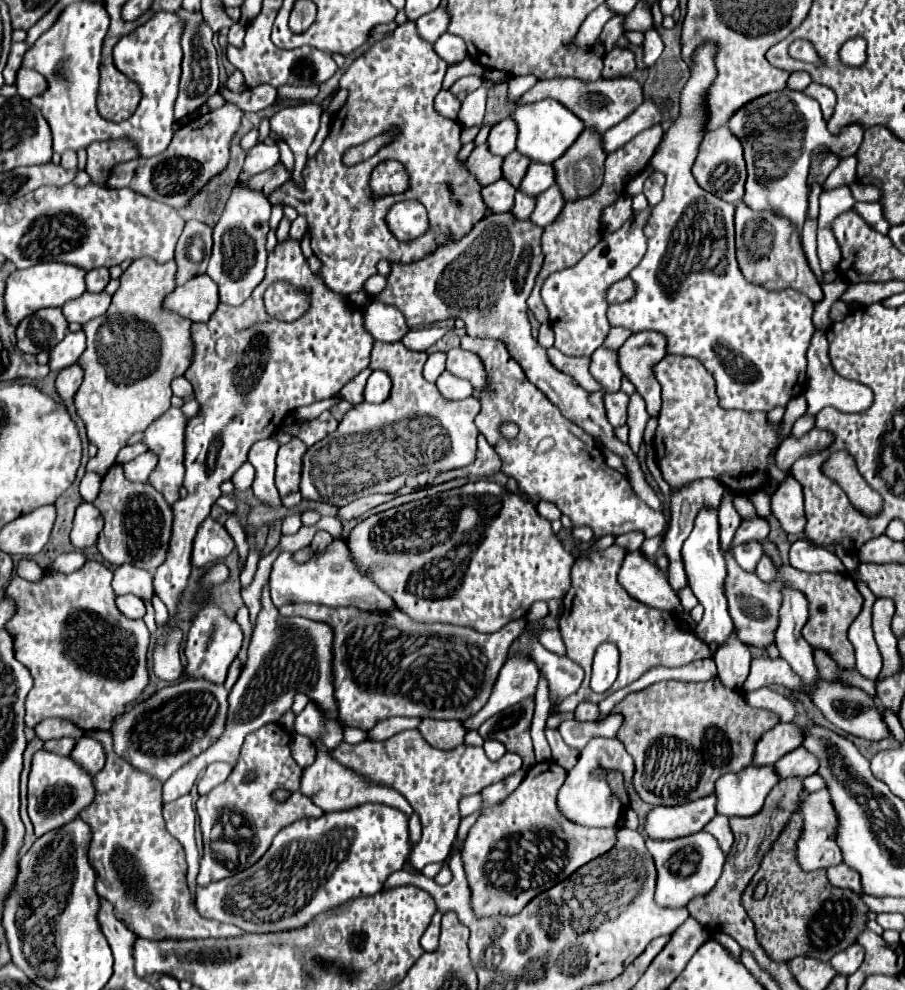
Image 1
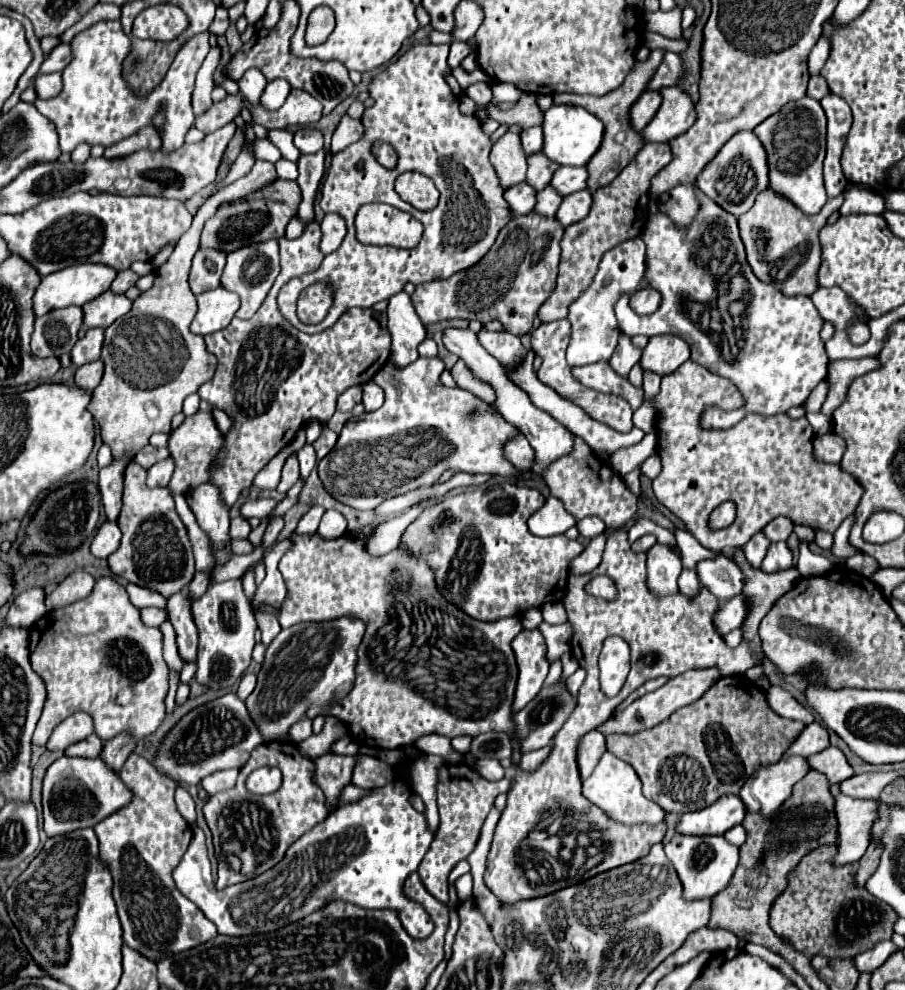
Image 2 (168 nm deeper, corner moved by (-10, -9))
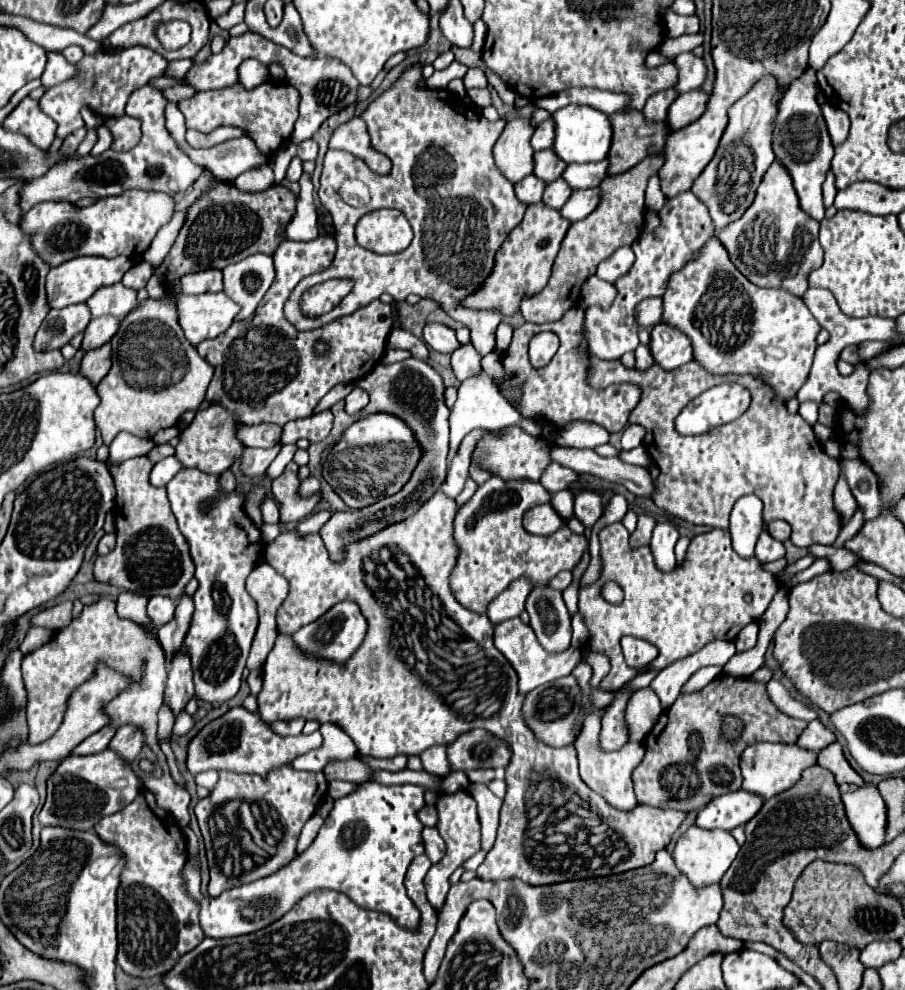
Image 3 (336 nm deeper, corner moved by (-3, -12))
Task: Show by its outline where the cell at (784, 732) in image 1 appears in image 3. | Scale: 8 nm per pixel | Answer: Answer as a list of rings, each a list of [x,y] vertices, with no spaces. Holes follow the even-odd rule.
[[[813,720],[809,722],[809,726],[803,730],[803,734],[797,738],[797,744],[801,748],[807,748],[807,750],[823,750],[825,746],[829,746],[831,742],[835,742],[835,734],[823,726],[821,720]]]

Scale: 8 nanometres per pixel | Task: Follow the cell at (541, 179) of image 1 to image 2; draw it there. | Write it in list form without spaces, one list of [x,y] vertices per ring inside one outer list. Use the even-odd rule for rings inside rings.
[[[558,167],[556,173],[552,175],[550,187],[556,189],[558,195],[566,197],[570,193],[576,193],[586,187],[588,171],[586,167]]]

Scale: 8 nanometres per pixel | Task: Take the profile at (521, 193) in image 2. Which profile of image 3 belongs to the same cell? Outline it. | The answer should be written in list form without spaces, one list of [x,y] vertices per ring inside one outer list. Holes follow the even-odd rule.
[[[535,174],[523,178],[523,182],[517,182],[515,184],[515,194],[525,204],[541,202],[543,190],[545,190],[545,182],[539,182],[539,178],[535,178]]]

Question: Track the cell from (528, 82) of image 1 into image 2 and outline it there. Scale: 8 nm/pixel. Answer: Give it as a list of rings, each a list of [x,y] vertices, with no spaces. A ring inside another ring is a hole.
[[[508,131],[492,147],[490,163],[500,179],[500,187],[508,189],[526,179],[526,155],[520,147],[520,135]]]

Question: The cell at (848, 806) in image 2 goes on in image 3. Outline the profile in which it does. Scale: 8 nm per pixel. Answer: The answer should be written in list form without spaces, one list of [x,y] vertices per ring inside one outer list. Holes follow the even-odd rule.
[[[861,786],[843,794],[847,818],[865,848],[879,848],[885,842],[887,808],[877,786]]]

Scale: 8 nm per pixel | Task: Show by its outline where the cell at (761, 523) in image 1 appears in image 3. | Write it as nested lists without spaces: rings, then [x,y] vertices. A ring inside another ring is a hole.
[[[771,520],[769,522],[769,534],[775,538],[775,540],[787,540],[791,536],[791,526],[785,522],[785,520]]]

